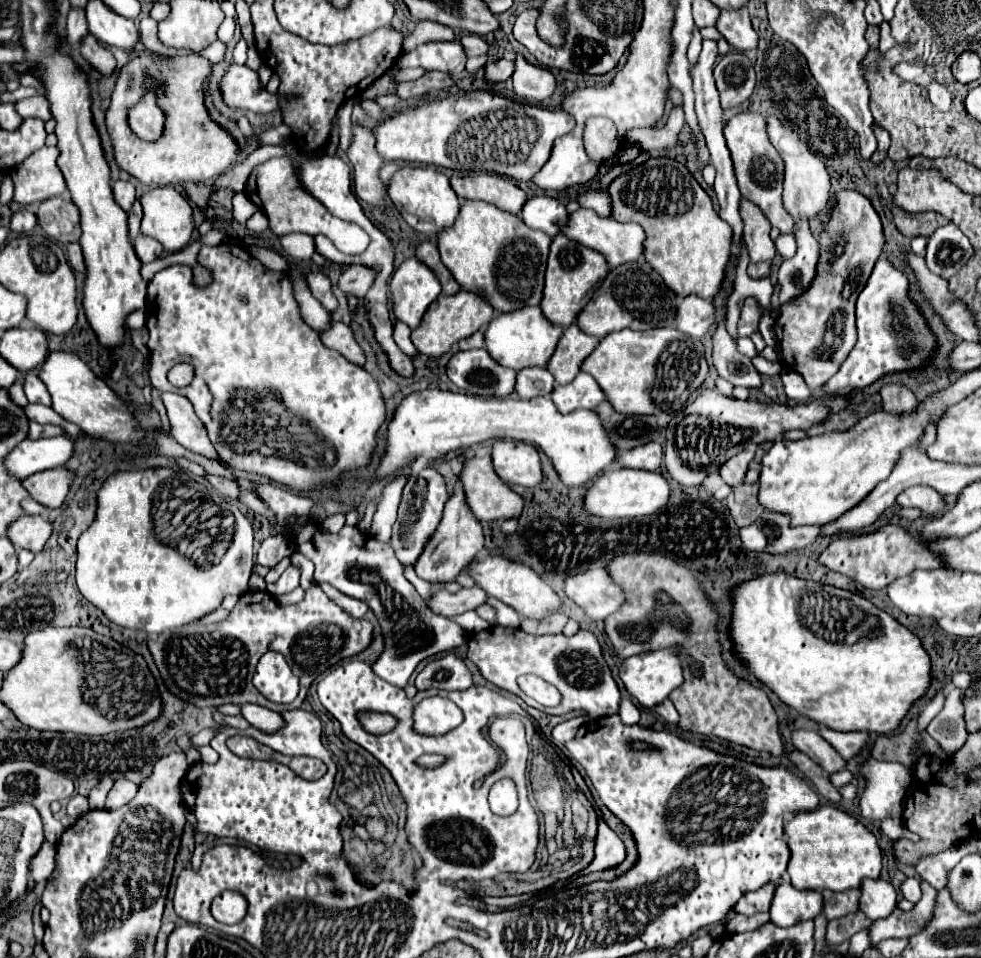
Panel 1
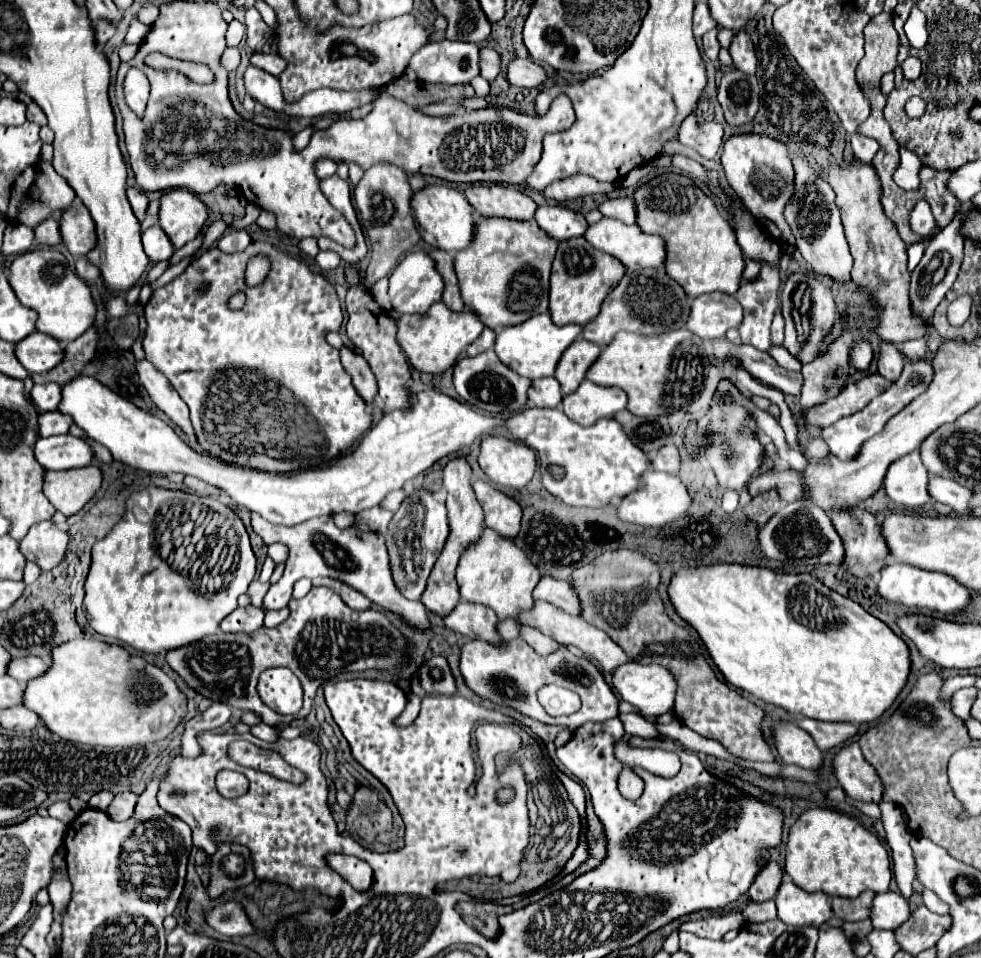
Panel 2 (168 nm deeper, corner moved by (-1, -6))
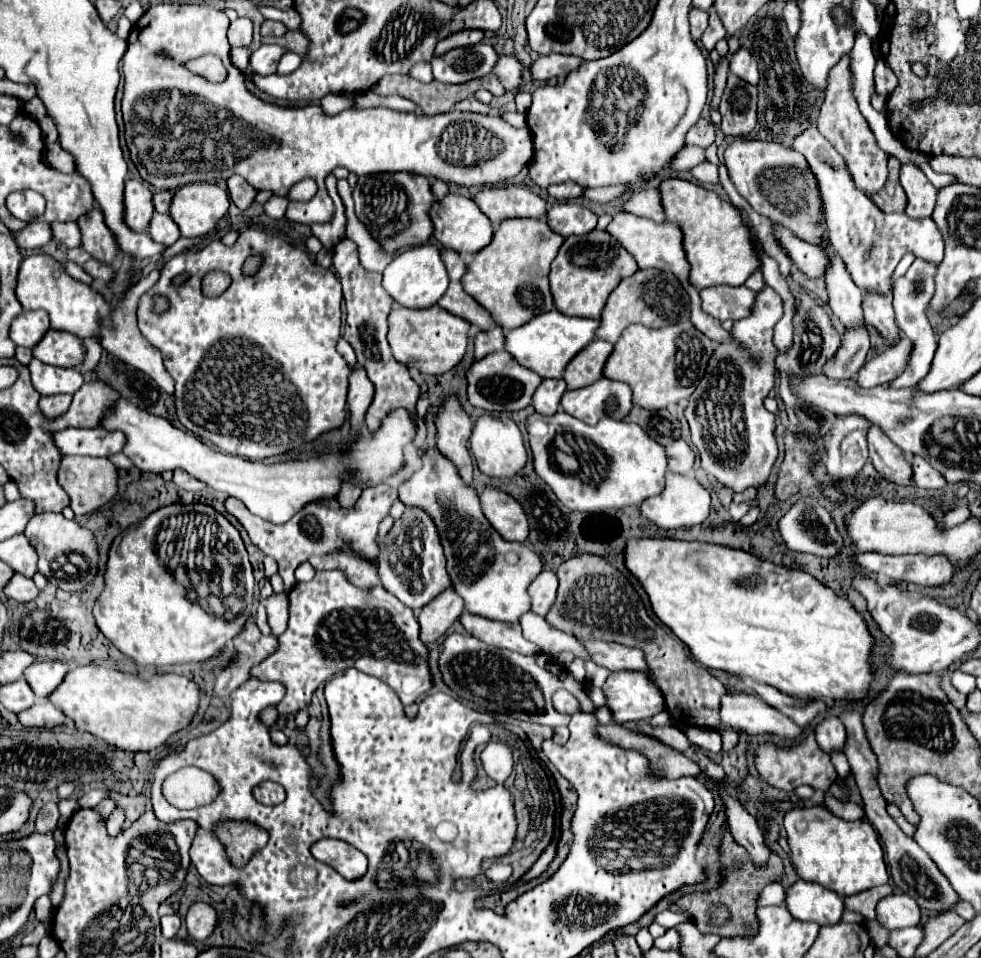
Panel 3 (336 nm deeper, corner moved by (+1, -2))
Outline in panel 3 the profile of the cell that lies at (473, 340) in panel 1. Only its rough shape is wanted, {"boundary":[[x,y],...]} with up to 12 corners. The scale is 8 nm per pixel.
{"boundary":[[503,328],[479,332],[475,338],[475,358],[505,348]]}

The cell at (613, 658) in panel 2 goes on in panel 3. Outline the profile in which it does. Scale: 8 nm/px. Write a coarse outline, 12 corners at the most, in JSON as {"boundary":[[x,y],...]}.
{"boundary":[[587,640],[593,662],[613,672],[645,672],[655,684],[641,650]]}

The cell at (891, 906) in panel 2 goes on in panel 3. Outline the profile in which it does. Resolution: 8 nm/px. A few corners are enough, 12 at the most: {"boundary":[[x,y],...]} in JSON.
{"boundary":[[891,894],[877,904],[887,930],[919,926],[913,898]]}

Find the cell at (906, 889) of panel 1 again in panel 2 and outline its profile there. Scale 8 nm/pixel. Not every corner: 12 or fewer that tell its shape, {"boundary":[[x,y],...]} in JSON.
{"boundary":[[923,890],[923,904],[937,914],[947,914],[943,904],[933,892]]}

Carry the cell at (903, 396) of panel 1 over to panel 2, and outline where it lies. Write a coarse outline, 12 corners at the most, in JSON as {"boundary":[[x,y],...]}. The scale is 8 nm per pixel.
{"boundary":[[883,342],[879,374],[893,382],[903,370],[895,344]]}

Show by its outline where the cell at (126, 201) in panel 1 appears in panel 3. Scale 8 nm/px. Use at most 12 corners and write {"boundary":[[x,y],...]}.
{"boundary":[[127,180],[123,190],[125,224],[145,232],[153,192],[141,180]]}

